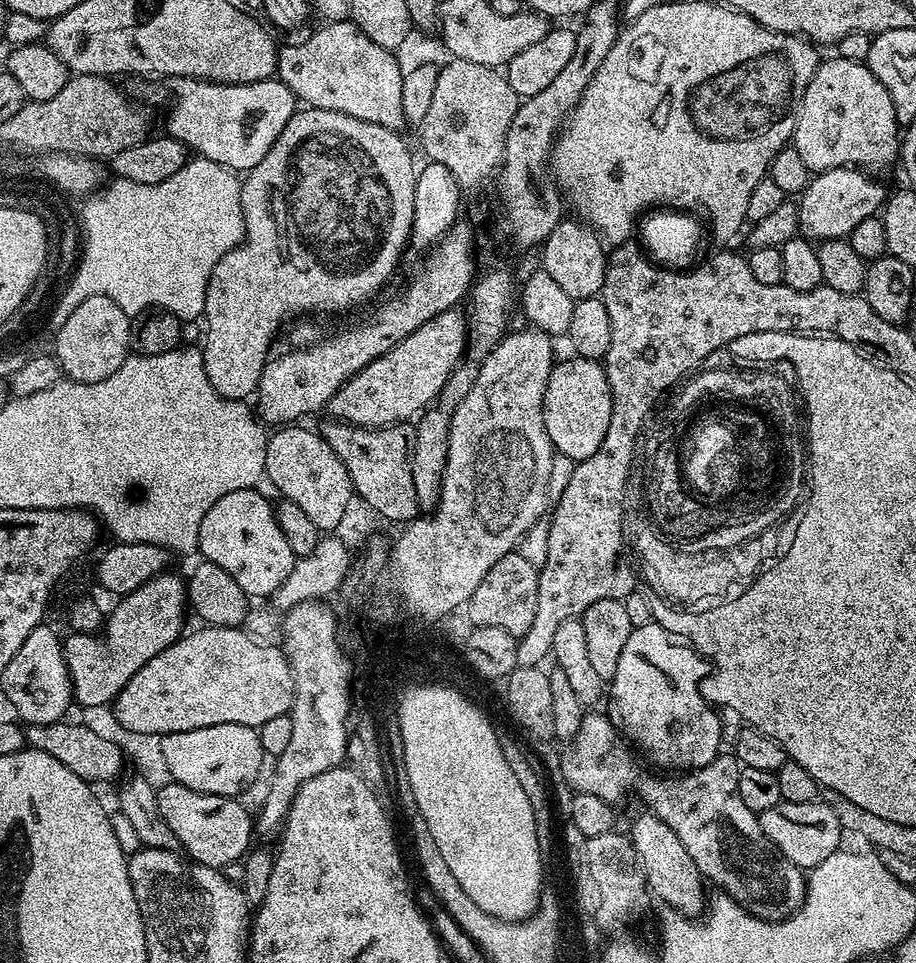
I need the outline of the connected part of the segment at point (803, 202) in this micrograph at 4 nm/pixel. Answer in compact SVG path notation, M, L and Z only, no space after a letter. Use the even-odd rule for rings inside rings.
M835 168L817 172L809 179L798 197L800 232L813 242L842 240L858 226L858 222L877 215L884 207L886 191L875 175L859 168Z

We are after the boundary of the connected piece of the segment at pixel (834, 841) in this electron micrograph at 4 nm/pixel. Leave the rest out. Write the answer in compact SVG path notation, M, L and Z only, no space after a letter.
M781 802L770 806L770 810L759 813L762 834L780 855L785 856L794 866L802 870L811 870L818 862L826 862L830 854L841 847L842 829L838 814L829 804L823 802Z

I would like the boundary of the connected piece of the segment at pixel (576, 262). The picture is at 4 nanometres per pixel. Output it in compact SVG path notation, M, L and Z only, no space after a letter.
M561 219L554 230L544 239L539 249L542 270L558 282L558 287L565 294L570 294L573 302L582 298L594 298L600 296L604 290L604 279L608 269L608 256L606 255L606 244L598 235L597 229L589 228L587 224L579 219Z

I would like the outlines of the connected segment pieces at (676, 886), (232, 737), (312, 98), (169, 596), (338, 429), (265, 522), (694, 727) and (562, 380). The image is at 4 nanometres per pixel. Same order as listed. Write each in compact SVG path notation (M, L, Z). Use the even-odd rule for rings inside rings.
M643 814L632 824L630 835L634 850L638 852L638 858L642 862L642 870L646 874L648 891L653 897L656 896L667 907L675 912L681 912L683 916L699 917L706 907L706 881L701 876L694 858L690 858L690 850L682 846L678 834L666 826L657 816Z
M237 723L175 732L162 737L161 742L173 781L199 793L237 797L257 778L266 762L259 731Z
M351 19L334 20L323 26L301 44L288 44L285 48L283 45L279 49L276 70L280 81L307 107L358 118L362 124L377 124L385 130L403 129L406 124L402 106L404 72L396 61L397 53L366 38Z
M171 571L163 572L160 576L150 578L146 586L138 586L130 594L119 597L115 601L112 612L107 613L106 623L102 629L102 634L90 632L72 632L63 637L64 645L64 665L68 671L69 678L72 679L72 698L81 709L90 706L111 705L116 696L154 658L154 654L162 654L166 646L170 646L174 641L180 639L184 628L184 612L188 608L188 590L183 579L172 576Z
M335 418L329 421L329 424L319 425L318 431L346 466L353 493L361 495L381 519L384 517L401 524L417 519L420 507L414 490L414 474L410 470L415 427L407 423L385 428L360 428L357 424L345 424Z
M256 488L234 490L234 494L218 498L218 502L206 510L198 552L203 559L214 562L214 566L222 566L249 598L271 597L278 586L286 582L298 559L278 526L273 501L268 501Z
M661 624L633 628L626 646L622 646L618 670L610 682L606 715L615 728L660 767L657 769L683 774L706 766L721 751L716 740L718 722L712 720L712 712L696 696L699 668L696 651L686 652L684 645L676 648Z
M573 355L572 360L553 363L544 395L544 425L553 449L574 461L585 460L602 446L610 426L612 395L608 375L601 361Z

